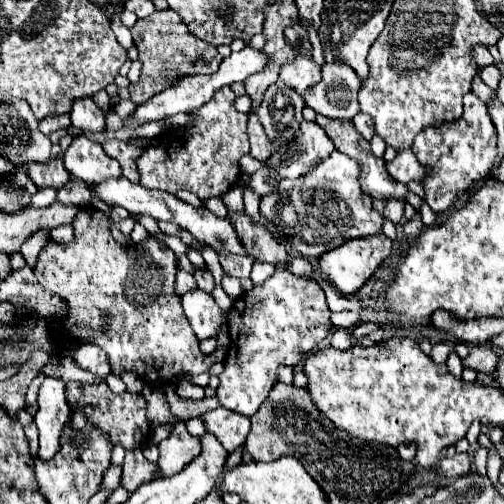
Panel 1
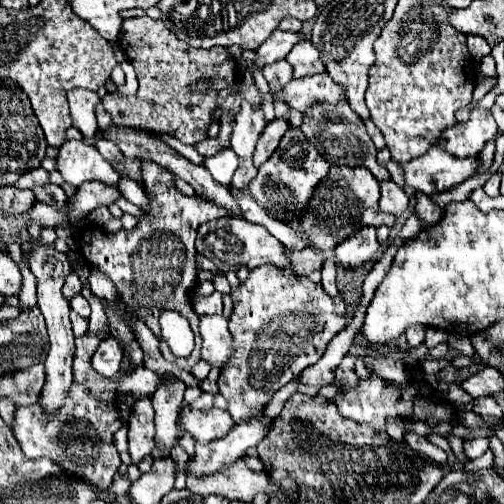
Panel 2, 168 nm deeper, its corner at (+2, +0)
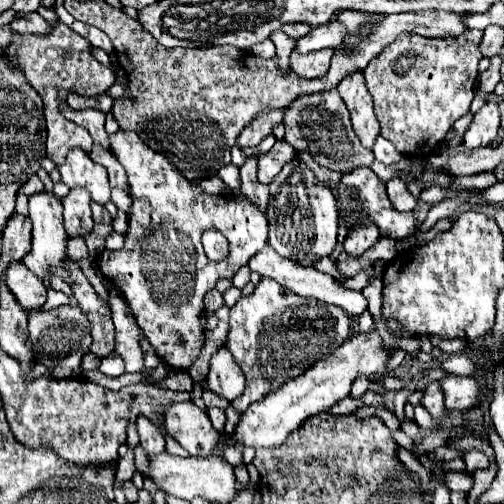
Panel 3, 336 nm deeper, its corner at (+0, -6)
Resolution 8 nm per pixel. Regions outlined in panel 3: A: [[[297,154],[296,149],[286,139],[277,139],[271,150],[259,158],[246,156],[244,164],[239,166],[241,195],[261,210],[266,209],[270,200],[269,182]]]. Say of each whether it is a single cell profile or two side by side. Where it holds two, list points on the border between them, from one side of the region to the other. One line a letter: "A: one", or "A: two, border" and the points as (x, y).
A: two, border (258, 158), (256, 177), (267, 185)

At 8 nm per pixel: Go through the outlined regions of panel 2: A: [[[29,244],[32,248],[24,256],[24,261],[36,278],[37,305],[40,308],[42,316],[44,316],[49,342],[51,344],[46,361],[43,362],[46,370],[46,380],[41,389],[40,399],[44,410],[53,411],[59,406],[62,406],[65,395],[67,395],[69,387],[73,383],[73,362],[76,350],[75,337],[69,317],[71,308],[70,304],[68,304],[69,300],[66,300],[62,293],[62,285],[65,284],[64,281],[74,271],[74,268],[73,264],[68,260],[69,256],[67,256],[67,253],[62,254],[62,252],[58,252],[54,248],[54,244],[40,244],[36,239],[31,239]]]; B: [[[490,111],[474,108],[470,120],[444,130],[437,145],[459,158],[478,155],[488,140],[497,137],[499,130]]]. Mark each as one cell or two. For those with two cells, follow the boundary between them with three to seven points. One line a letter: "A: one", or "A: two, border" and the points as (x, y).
A: one
B: one

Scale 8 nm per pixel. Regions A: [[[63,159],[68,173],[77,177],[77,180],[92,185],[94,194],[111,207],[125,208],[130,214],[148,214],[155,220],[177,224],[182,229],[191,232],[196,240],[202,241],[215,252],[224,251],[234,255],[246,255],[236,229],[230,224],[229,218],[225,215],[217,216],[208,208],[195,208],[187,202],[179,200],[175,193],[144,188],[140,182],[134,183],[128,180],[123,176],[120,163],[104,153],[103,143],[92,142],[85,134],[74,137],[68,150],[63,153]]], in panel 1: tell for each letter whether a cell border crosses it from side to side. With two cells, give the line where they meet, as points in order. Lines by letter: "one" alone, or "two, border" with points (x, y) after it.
A: two, border (122, 175), (105, 179), (92, 186)

